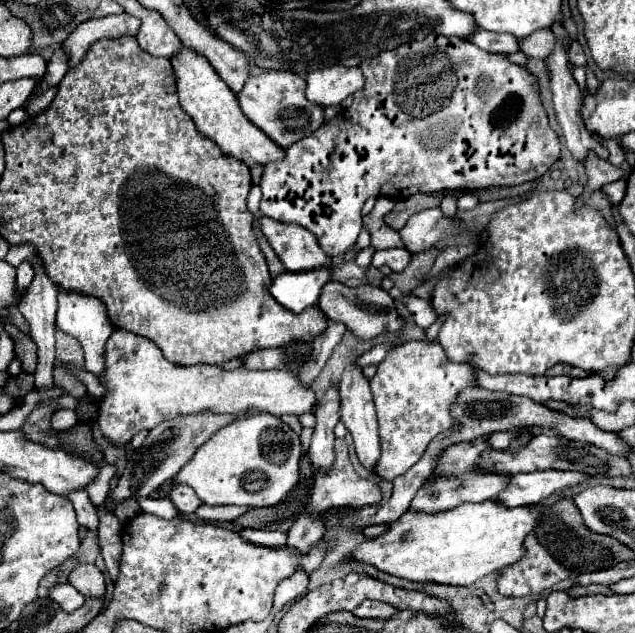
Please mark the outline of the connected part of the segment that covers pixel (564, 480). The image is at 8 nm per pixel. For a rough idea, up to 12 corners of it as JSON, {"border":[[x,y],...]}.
{"border":[[579,471],[509,477],[493,501],[509,509],[539,503],[587,479]]}

